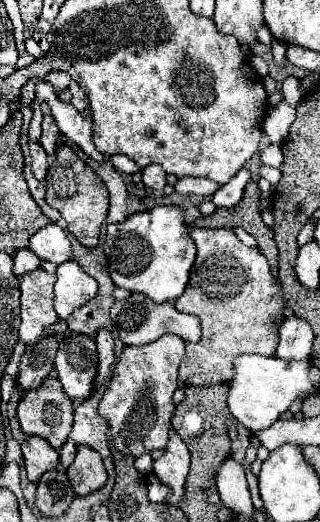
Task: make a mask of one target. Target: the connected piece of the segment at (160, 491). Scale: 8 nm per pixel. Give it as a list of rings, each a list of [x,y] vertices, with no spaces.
[[[152,478],[150,490],[148,490],[148,498],[150,498],[152,502],[162,502],[162,504],[166,504],[166,496],[170,496],[170,488],[166,488],[166,484],[162,484],[158,478]]]

